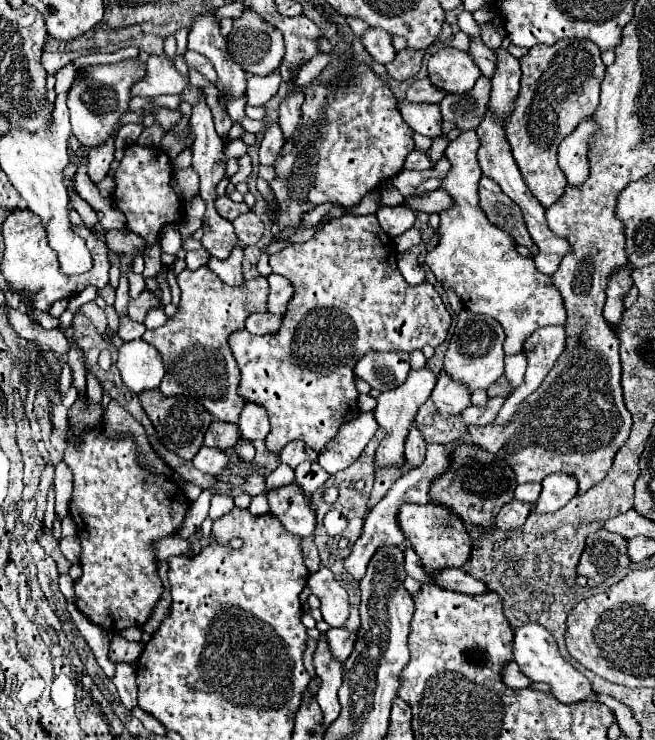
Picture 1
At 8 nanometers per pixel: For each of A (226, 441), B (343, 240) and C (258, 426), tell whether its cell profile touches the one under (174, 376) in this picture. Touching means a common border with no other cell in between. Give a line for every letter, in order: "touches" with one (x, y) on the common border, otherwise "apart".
A: touches (224, 421)
B: touches (236, 364)
C: touches (240, 412)

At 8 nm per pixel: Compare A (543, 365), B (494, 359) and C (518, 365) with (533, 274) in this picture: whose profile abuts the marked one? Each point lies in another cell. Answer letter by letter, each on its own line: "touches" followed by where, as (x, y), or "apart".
A: touches (537, 329)
B: touches (496, 321)
C: touches (514, 353)

